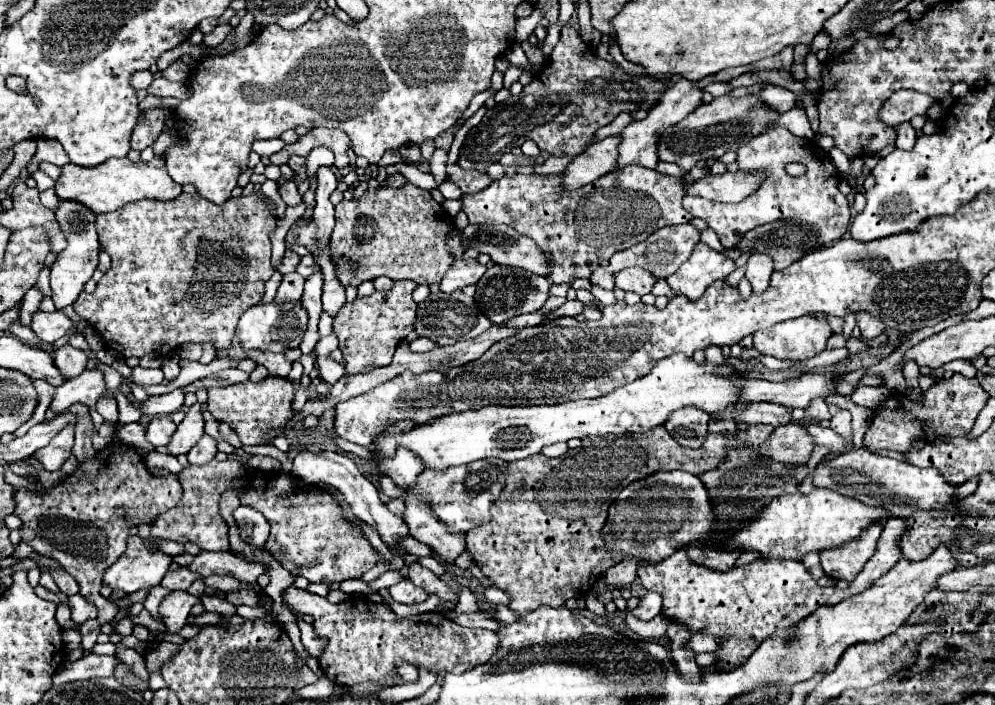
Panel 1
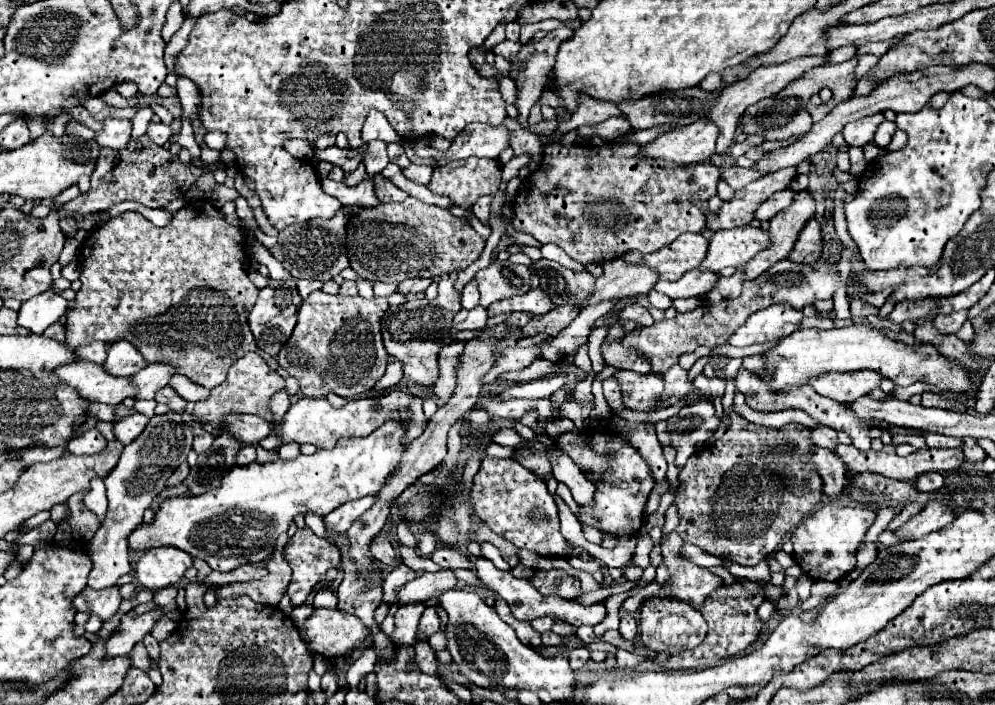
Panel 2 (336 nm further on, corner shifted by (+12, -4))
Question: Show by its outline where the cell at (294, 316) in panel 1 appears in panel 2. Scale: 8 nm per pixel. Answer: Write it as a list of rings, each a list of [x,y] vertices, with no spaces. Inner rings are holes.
[[[270,282],[266,288],[260,290],[258,300],[256,300],[256,304],[254,304],[254,308],[248,316],[250,330],[252,330],[260,350],[264,350],[272,356],[276,356],[282,350],[282,346],[286,344],[286,340],[290,338],[290,334],[296,326],[296,312],[300,308],[300,304],[302,304],[302,298],[300,298],[298,290],[296,288],[286,288],[280,282]]]

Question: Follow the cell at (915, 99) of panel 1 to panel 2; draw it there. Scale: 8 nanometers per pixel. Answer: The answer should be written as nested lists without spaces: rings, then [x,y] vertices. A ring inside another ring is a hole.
[[[878,112],[878,114],[872,114],[872,116],[864,116],[856,122],[848,122],[842,130],[844,134],[844,140],[850,144],[850,146],[862,146],[866,142],[872,142],[874,138],[874,132],[876,132],[876,126],[884,120],[884,114]]]

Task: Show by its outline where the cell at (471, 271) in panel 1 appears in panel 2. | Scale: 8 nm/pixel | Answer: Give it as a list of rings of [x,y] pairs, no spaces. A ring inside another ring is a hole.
[[[496,260],[488,268],[478,270],[474,280],[478,282],[482,306],[488,306],[496,300],[504,300],[510,296],[526,294],[530,290],[528,266],[510,264],[508,260]]]

